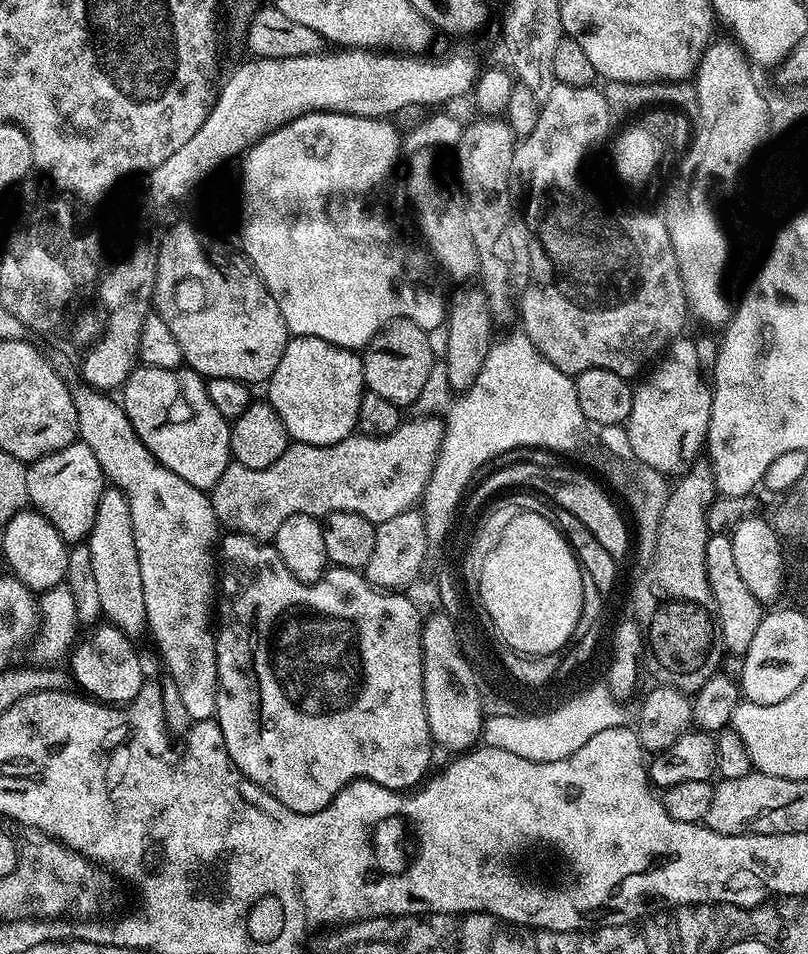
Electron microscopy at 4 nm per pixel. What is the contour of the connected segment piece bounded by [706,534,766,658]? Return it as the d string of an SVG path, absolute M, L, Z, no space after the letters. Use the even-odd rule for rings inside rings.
M728 534L709 535L706 542L706 574L710 582L710 594L716 603L716 617L720 623L720 643L725 653L733 652L736 658L743 658L750 650L750 642L766 614L765 605L754 594L750 594L746 582L738 574L734 562L734 546Z

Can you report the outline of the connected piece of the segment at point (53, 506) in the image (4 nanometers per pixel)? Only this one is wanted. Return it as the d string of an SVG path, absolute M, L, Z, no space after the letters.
M77 442L54 454L46 454L41 460L31 461L27 469L27 503L52 523L54 530L58 530L58 534L66 542L87 541L90 530L94 526L94 514L98 514L98 502L106 487L104 471L98 466L98 458L94 458L94 450L90 450L90 446Z

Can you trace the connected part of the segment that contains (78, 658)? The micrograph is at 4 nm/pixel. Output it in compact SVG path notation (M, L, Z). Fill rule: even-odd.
M100 622L91 629L93 631L89 636L81 635L75 641L71 649L72 665L70 665L71 674L78 685L81 693L87 694L91 699L113 706L123 706L136 697L146 686L146 677L144 667L140 661L140 652L135 648L133 637L128 636L125 632L116 628L109 622Z

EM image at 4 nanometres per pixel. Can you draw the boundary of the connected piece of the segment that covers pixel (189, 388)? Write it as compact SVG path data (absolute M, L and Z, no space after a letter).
M137 366L132 369L128 380L122 389L122 407L124 413L130 418L130 422L134 426L134 430L138 434L138 438L146 446L146 450L153 456L162 466L166 466L166 470L170 470L174 474L178 474L178 478L182 478L182 482L188 482L190 486L195 488L203 488L210 490L218 482L218 478L222 478L222 470L226 470L226 466L232 460L232 447L230 446L230 434L232 433L230 422L222 414L218 414L218 409L214 407L214 402L210 402L210 394L205 377L198 375L193 368L181 366L178 368L150 368L147 366Z

